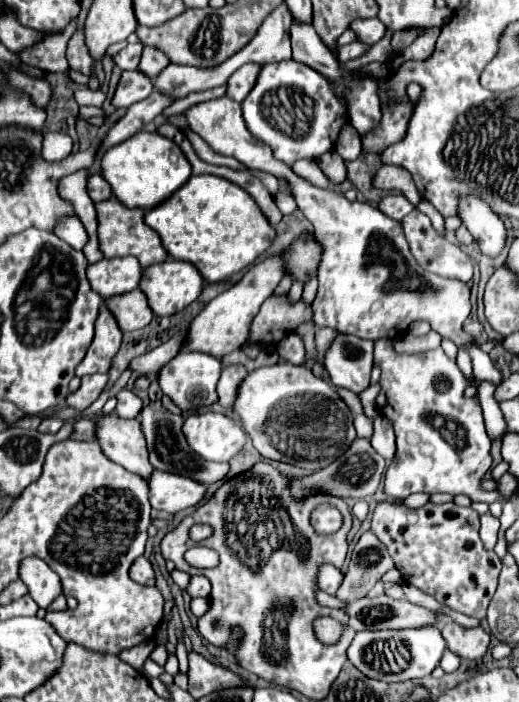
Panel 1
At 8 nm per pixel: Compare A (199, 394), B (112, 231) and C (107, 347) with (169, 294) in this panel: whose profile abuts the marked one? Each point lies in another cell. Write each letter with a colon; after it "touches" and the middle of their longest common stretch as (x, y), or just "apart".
A: apart
B: touches (156, 263)
C: apart

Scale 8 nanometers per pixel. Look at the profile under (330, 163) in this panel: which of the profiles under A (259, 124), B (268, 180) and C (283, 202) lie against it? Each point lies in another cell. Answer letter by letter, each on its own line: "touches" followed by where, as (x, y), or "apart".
A: touches (323, 153)
B: apart
C: apart

